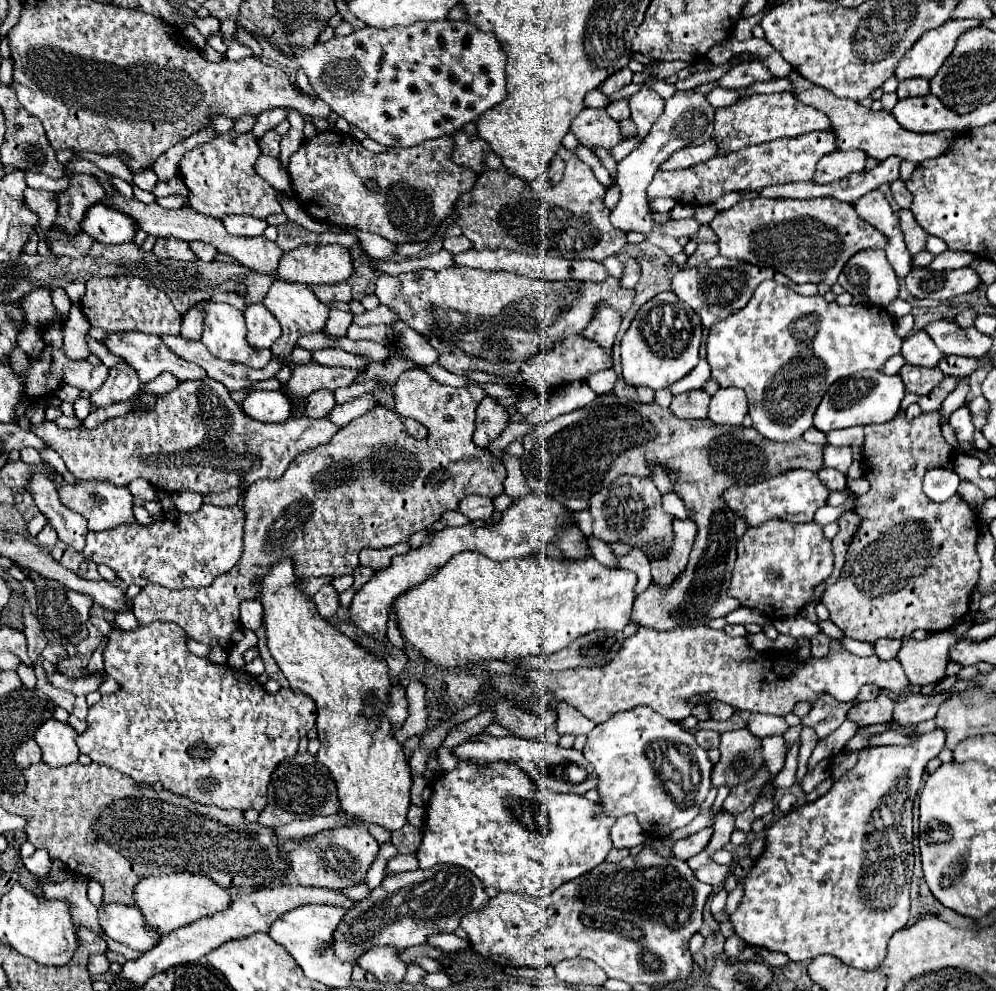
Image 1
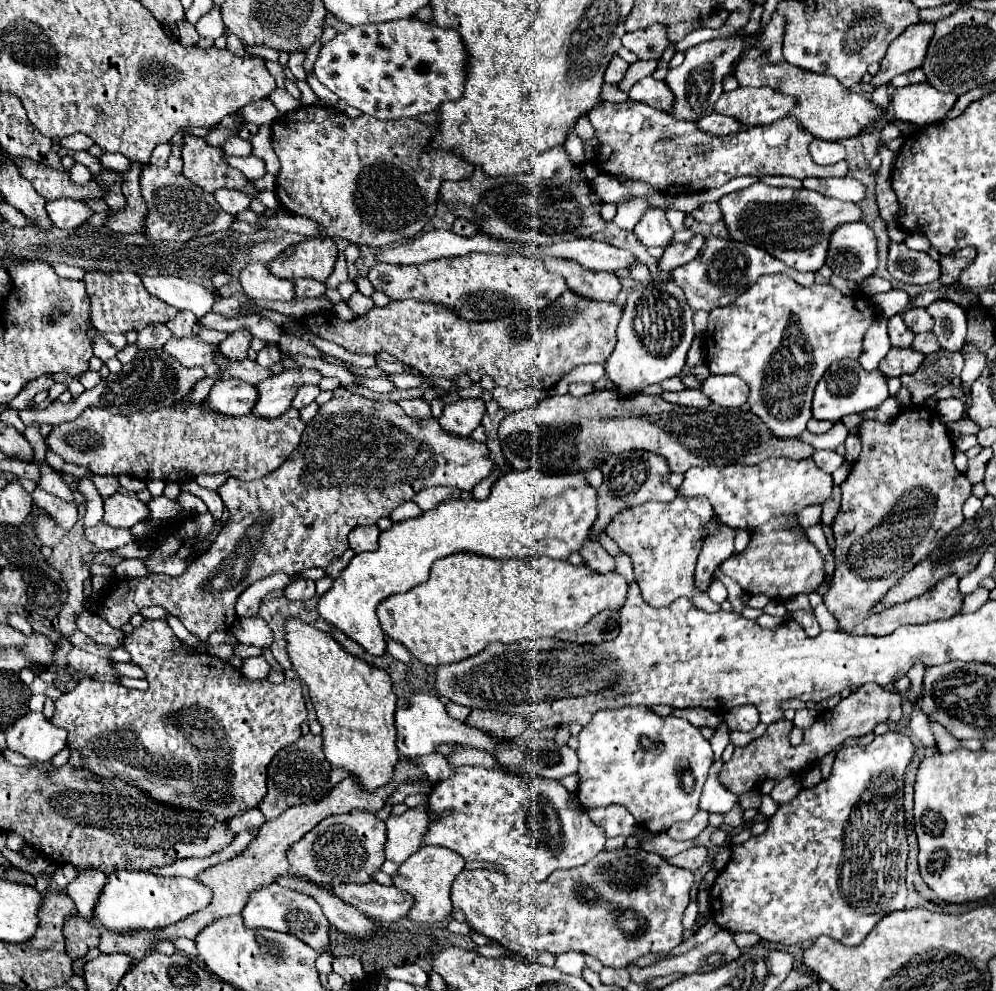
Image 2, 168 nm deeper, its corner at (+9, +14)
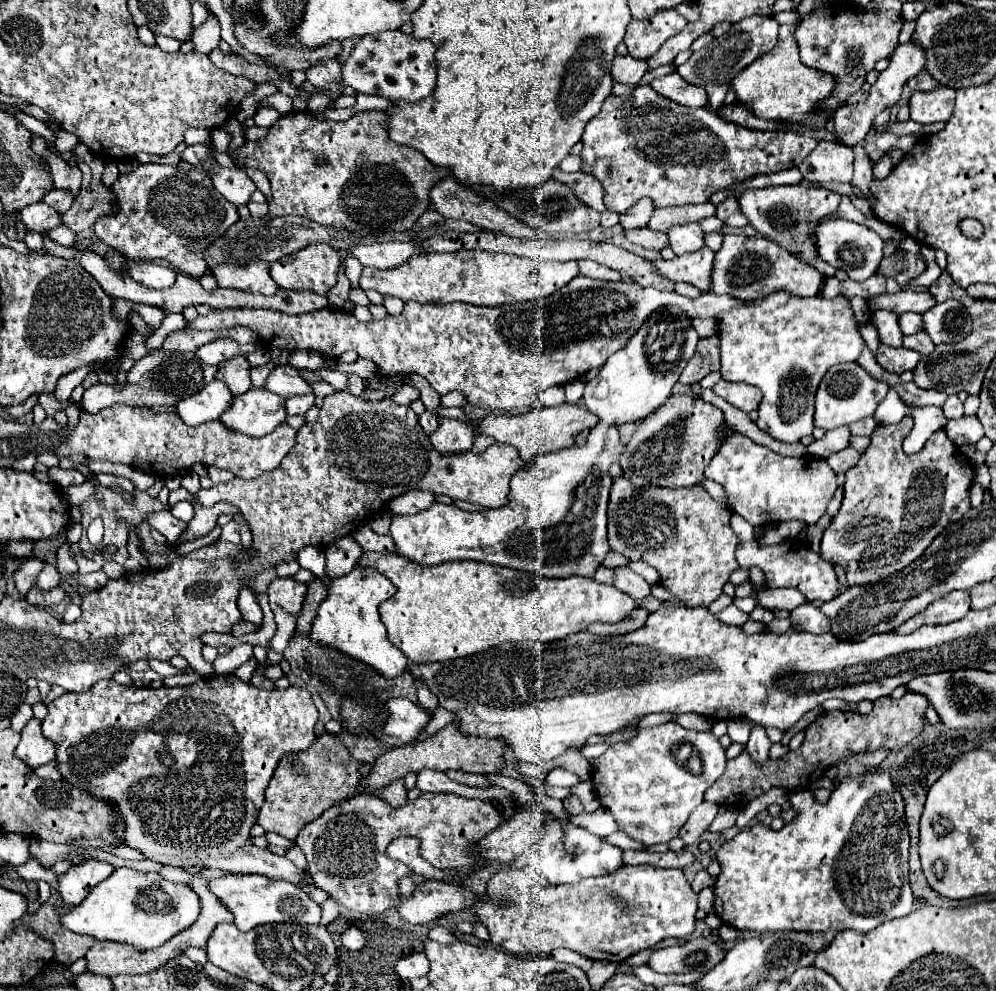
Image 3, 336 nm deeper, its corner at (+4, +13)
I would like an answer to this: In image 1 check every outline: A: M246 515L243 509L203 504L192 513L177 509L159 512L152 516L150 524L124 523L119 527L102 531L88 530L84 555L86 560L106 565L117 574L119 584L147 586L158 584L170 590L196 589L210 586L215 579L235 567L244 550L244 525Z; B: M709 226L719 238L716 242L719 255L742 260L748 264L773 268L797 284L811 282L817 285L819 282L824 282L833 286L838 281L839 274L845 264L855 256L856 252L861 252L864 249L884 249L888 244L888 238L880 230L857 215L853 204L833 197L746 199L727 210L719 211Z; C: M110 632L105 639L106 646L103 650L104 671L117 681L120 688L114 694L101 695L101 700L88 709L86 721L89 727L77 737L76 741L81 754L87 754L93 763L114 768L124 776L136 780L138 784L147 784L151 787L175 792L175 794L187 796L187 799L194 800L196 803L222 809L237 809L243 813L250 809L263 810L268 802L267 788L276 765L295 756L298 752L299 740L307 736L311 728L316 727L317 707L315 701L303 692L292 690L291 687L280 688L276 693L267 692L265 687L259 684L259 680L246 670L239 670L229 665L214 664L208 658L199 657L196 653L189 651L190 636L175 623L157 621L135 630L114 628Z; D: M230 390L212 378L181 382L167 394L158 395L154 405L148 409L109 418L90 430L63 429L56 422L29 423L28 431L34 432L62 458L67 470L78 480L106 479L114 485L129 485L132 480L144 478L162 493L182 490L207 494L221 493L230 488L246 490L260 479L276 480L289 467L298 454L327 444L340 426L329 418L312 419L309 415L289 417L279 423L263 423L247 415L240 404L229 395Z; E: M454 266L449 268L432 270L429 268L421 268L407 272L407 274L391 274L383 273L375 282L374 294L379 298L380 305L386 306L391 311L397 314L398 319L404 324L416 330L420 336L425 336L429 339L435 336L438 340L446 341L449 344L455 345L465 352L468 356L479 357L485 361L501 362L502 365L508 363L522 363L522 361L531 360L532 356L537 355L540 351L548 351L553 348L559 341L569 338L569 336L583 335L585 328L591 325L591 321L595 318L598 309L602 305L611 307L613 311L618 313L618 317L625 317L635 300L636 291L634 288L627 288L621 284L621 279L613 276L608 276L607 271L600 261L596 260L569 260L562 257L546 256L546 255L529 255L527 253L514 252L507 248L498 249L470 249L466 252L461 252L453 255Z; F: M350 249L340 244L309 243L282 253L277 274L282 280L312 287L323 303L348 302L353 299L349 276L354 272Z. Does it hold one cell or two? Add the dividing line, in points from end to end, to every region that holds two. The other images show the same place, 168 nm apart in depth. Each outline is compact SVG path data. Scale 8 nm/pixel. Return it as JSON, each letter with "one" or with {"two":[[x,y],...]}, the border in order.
{"A":"one","B":"one","C":"one","D":"one","E":{"two":[[454,265],[511,271],[527,277],[547,280],[576,279],[599,282],[608,277]]},"F":{"two":[[347,281],[343,280],[334,284],[324,283],[311,286]]}}

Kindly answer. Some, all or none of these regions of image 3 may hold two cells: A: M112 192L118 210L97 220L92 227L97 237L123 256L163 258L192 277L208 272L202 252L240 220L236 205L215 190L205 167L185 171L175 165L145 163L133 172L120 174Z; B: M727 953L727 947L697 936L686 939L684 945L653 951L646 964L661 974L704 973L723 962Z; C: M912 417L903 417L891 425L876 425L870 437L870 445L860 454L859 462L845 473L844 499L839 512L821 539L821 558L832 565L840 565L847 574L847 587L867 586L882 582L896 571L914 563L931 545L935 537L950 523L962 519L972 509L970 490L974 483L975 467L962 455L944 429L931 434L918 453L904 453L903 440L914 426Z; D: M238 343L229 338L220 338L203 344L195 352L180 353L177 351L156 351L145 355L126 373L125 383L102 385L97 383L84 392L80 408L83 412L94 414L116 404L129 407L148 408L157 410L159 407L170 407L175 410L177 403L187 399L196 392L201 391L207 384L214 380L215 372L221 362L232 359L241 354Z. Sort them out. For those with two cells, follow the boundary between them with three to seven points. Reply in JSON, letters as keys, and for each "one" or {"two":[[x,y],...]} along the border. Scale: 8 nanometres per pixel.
{"A":"one","B":"one","C":"one","D":{"two":[[194,352],[201,361],[217,366]]}}

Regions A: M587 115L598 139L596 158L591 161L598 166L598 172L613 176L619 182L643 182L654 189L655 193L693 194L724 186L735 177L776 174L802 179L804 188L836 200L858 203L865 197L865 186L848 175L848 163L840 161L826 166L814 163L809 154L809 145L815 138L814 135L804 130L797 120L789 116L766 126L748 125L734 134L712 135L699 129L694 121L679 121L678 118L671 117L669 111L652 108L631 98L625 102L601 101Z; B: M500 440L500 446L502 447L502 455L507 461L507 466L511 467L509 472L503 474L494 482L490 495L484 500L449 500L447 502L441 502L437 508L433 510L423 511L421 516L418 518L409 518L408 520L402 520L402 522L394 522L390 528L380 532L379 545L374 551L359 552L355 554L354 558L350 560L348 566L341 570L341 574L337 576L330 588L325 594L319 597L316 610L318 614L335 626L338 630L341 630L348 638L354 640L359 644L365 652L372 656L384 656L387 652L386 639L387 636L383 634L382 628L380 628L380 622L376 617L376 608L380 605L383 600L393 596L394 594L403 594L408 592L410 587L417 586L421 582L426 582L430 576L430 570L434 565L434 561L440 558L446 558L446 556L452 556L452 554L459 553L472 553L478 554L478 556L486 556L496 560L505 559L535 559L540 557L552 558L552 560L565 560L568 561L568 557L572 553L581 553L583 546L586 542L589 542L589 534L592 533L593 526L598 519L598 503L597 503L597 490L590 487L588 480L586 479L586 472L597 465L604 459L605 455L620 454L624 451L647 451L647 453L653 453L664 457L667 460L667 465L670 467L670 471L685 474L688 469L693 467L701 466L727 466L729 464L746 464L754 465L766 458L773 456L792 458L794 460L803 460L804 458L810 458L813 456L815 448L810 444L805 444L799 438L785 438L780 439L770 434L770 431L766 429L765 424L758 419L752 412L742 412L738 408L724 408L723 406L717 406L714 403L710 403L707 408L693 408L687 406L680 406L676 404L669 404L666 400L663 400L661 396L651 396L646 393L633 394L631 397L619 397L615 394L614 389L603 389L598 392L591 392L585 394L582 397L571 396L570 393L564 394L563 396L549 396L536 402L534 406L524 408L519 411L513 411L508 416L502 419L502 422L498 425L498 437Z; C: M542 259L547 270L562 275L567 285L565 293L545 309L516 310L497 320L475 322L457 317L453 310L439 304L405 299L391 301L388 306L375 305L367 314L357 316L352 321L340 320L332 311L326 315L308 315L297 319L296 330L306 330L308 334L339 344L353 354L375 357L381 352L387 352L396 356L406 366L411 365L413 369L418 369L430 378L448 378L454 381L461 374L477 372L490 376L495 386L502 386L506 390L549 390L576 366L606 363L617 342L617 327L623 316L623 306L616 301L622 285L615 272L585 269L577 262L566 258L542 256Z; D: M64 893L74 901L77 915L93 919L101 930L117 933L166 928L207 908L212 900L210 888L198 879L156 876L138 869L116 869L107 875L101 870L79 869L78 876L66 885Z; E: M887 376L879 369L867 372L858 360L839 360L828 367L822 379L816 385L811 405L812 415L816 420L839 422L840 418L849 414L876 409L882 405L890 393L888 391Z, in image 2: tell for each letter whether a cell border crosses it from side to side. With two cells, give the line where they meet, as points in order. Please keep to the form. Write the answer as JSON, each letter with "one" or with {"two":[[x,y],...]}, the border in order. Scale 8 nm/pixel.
{"A":{"two":[[847,175],[821,178],[809,176],[802,179]]},"B":{"two":[[511,469],[534,468],[548,473],[572,473],[577,471],[585,473]]},"C":{"two":[[567,289],[571,288],[593,299],[615,301]]},"D":{"two":[[107,875],[105,883],[93,905],[93,918]]},"E":"one"}

